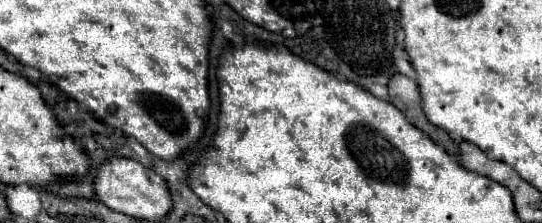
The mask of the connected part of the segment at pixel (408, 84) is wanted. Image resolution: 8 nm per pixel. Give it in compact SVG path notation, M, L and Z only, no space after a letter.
M394 73L388 81L388 101L392 105L396 105L410 123L418 123L418 127L420 127L420 123L424 123L426 117L420 109L418 85L414 79Z

